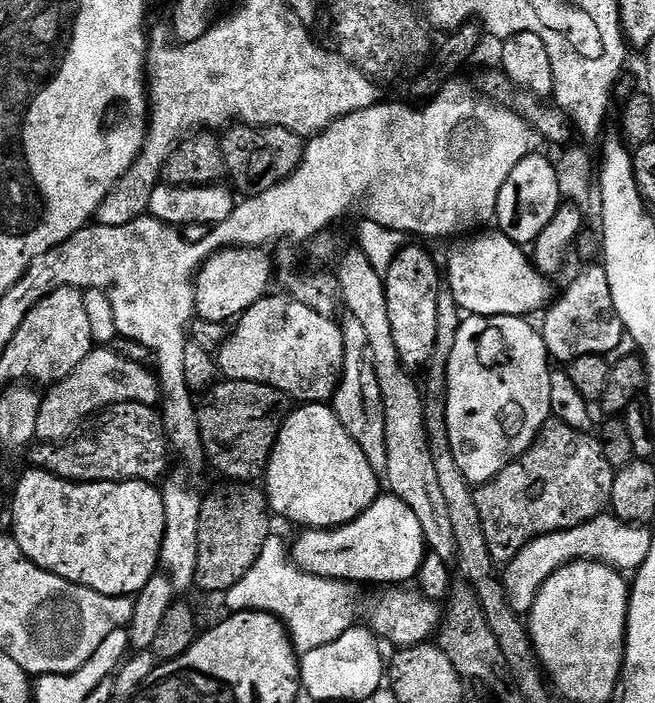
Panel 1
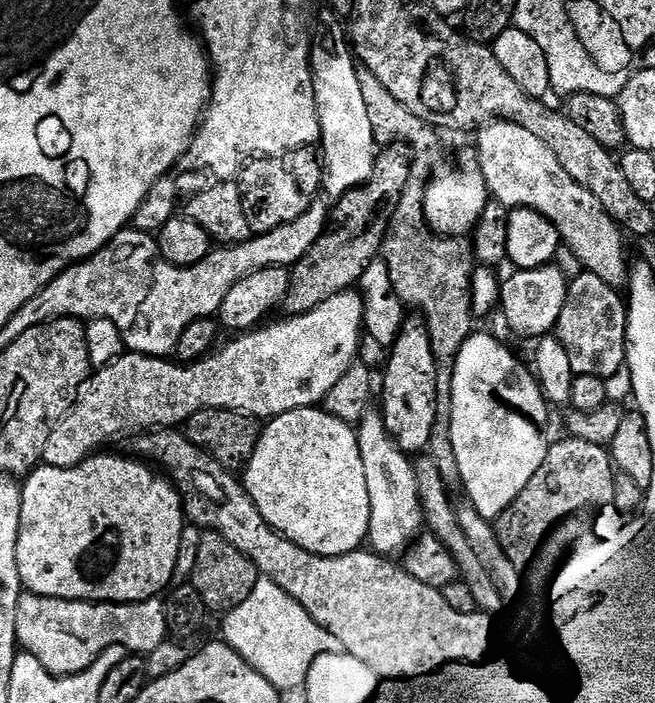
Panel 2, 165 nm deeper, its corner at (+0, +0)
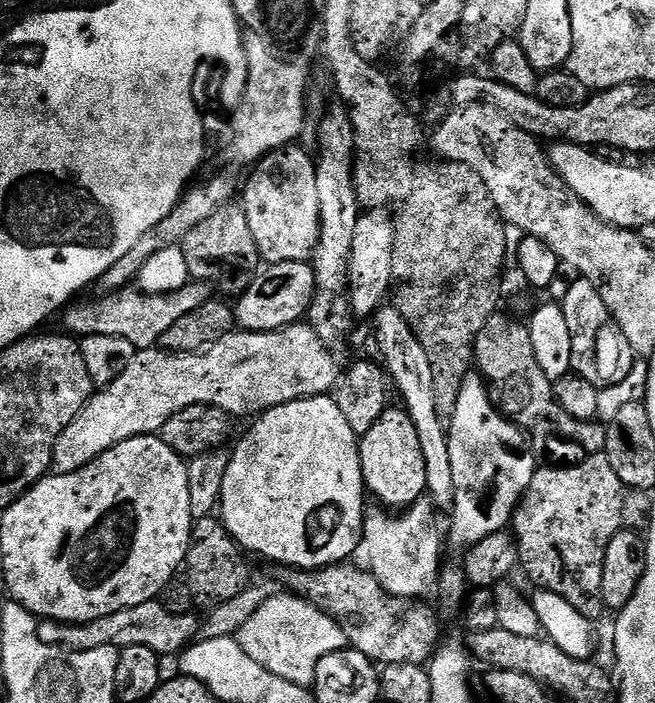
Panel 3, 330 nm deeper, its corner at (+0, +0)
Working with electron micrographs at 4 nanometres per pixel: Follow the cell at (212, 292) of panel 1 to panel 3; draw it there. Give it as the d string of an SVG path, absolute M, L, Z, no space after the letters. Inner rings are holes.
M282 262L281 264L268 264L263 270L257 272L252 284L245 292L239 293L235 301L234 311L237 325L245 332L273 332L291 324L299 324L309 315L312 300L316 297L316 272L308 262Z

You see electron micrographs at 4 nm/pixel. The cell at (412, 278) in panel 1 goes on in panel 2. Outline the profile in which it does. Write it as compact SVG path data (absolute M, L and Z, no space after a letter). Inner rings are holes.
M412 314L387 353L384 374L384 408L382 415L386 430L403 452L414 454L418 448L427 449L432 440L436 403L438 402L438 366L430 346L428 325L419 315Z

